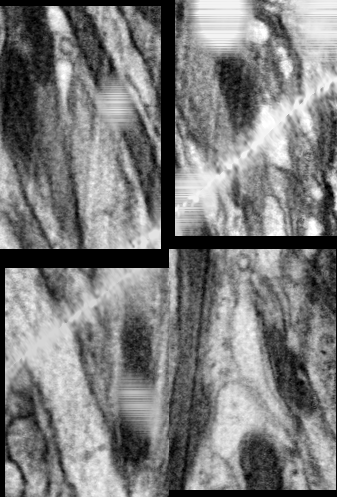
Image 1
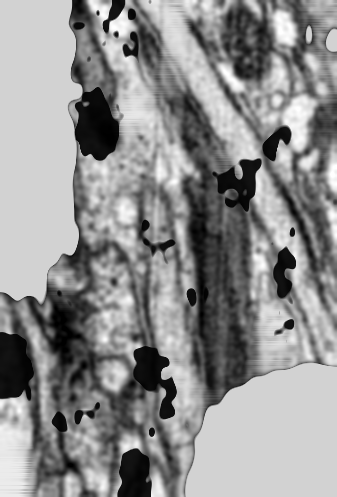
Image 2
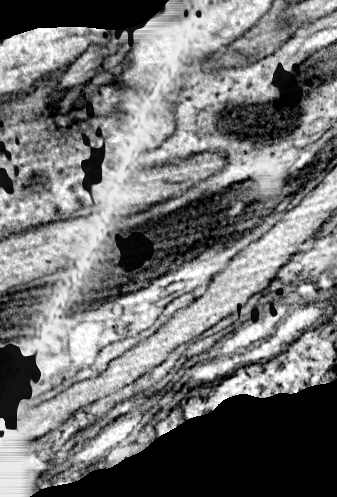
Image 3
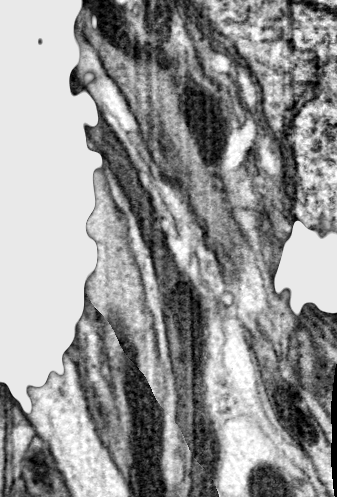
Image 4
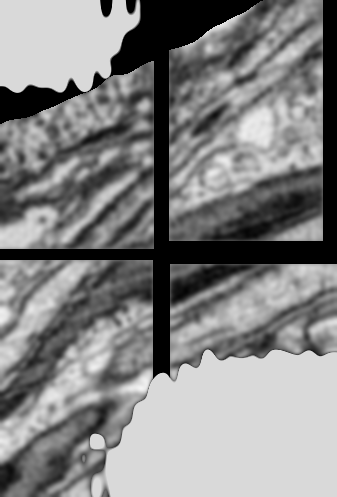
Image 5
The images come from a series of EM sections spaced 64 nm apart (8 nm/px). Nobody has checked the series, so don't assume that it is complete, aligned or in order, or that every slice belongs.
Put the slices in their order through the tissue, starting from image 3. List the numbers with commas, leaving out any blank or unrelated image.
3, 2, 5, 1, 4

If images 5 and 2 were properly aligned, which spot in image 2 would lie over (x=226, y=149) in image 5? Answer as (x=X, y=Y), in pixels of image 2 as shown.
(x=297, y=350)

